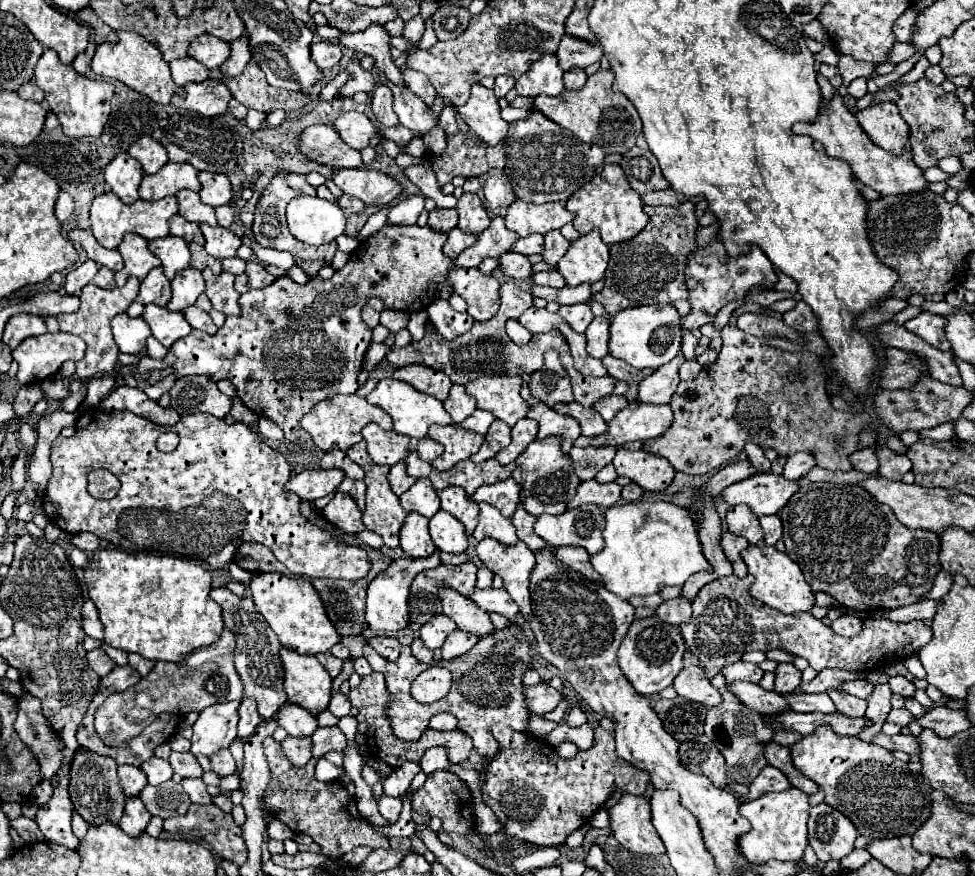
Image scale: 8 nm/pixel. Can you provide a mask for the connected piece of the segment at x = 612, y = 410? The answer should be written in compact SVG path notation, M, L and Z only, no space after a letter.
M608 395L608 397L602 397L602 399L598 399L596 403L594 403L594 409L606 419L606 421L610 421L622 407L626 407L628 405L628 401L626 401L626 397L618 397L618 395Z

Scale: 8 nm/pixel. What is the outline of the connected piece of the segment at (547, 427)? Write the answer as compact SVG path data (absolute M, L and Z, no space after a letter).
M538 403L534 407L528 409L530 419L536 419L540 429L538 429L538 439L546 439L552 435L562 435L564 443L562 449L568 453L570 447L574 445L574 441L580 437L580 425L576 423L576 419L568 417L568 415L560 415L554 409L550 409L546 403Z

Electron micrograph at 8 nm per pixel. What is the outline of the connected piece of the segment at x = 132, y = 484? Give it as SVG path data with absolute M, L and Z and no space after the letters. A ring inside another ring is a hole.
M86 409L76 421L76 433L72 437L58 437L52 443L52 477L48 479L44 495L44 511L52 525L66 533L94 533L114 545L128 551L170 553L182 557L194 557L220 569L220 561L214 557L226 545L242 545L242 541L256 541L266 545L274 557L298 577L330 577L330 579L362 579L370 571L368 553L358 545L348 545L330 531L324 531L310 523L298 509L300 497L286 493L284 485L290 479L290 467L282 453L268 447L260 435L256 435L244 423L226 425L208 413L184 415L174 427L164 427L180 435L176 453L160 453L156 439L162 427L128 411L104 413L100 409ZM94 469L108 469L122 483L118 495L110 501L94 499L86 491L86 477Z

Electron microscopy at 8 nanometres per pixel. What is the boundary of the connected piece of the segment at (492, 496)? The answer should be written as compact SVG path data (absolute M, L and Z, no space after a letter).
M510 477L506 481L498 481L494 485L484 485L480 487L472 499L476 503L484 501L484 503L490 503L492 507L496 507L504 517L512 517L516 505L520 503L520 485Z

